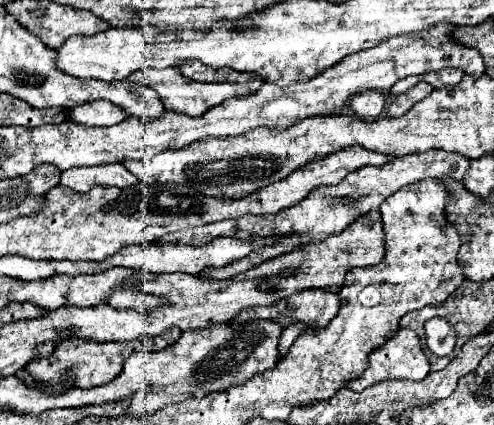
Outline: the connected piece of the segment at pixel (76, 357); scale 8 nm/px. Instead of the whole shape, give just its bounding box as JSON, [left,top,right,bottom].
[27,327,180,388]

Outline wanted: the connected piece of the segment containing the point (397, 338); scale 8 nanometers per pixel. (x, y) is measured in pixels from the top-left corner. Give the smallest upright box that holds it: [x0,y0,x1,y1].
[345,328,429,392]

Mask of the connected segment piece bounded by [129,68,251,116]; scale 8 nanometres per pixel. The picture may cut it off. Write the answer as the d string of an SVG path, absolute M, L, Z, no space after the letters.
M163 68L161 70L161 76L141 76L141 72L135 72L133 76L129 76L129 82L139 82L139 84L147 84L151 86L161 102L165 104L167 110L175 110L175 112L183 112L183 114L189 114L189 116L201 116L205 114L211 106L217 106L221 104L223 100L227 98L233 98L233 96L243 96L243 94L251 94L247 88L239 86L239 84L229 84L229 82L195 82L195 80L189 80L185 78L177 68Z

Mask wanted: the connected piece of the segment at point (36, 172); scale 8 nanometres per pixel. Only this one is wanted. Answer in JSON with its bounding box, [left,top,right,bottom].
[23,164,61,196]

